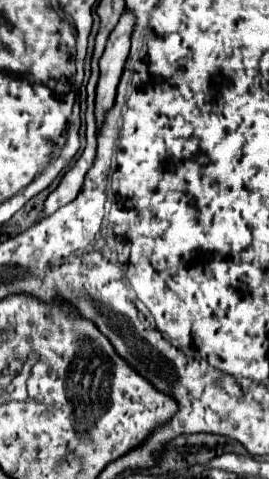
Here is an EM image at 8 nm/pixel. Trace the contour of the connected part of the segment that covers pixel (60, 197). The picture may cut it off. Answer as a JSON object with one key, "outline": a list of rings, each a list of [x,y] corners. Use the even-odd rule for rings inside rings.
{"outline":[[[87,130],[87,142],[85,142],[85,150],[79,156],[79,160],[63,174],[59,186],[47,196],[45,200],[45,208],[43,208],[43,216],[53,214],[55,210],[59,210],[61,206],[69,204],[71,200],[77,198],[83,178],[87,174],[87,170],[91,168],[91,162],[95,158],[95,148],[97,148],[97,138],[95,138],[95,130]]]}

